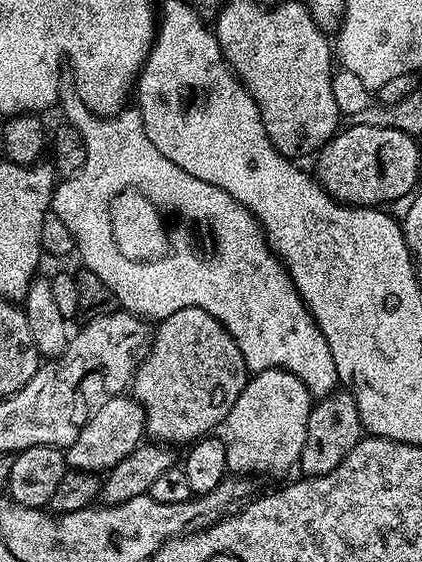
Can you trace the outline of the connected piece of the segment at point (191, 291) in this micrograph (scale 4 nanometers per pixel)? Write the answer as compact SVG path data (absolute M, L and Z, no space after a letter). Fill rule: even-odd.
M64 74L60 77L58 108L64 111L63 119L82 134L82 138L86 142L86 162L82 162L82 170L78 170L78 174L57 183L56 191L52 193L51 211L56 212L58 218L62 218L62 222L66 222L66 226L70 226L70 234L74 234L76 239L76 252L84 259L83 267L89 272L98 274L98 278L102 278L102 282L106 282L106 286L112 291L115 303L123 311L131 312L133 316L139 316L149 322L165 320L170 314L183 308L201 308L206 310L206 314L213 316L232 335L238 350L242 350L242 358L246 362L249 373L255 374L267 368L284 368L287 372L295 374L308 387L308 391L312 393L313 397L321 398L337 391L338 381L334 370L334 354L330 354L330 346L326 342L322 330L308 312L304 301L300 299L292 280L284 271L283 264L280 263L279 256L268 245L268 241L264 238L263 228L252 217L250 210L246 210L246 206L242 206L242 202L230 198L230 194L226 190L218 190L218 186L210 186L210 182L202 182L202 178L194 178L194 174L186 174L186 170L182 170L182 166L174 166L174 162L170 162L170 158L166 158L166 154L159 152L158 146L154 146L154 142L150 142L150 138L146 138L139 107L125 106L115 116L93 116L92 111L82 102L82 98L78 98L71 75ZM184 216L204 227L204 232L208 235L208 248L199 252L192 245L192 228L190 225L184 224Z

